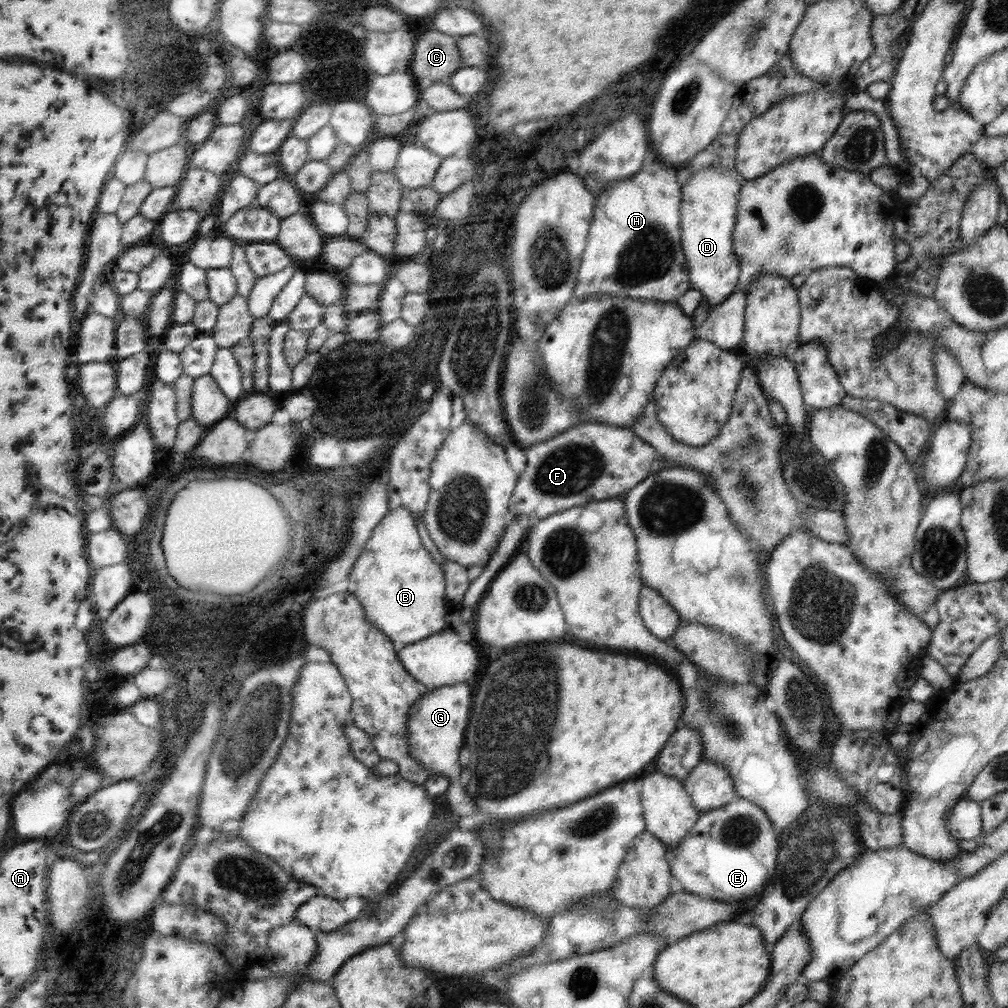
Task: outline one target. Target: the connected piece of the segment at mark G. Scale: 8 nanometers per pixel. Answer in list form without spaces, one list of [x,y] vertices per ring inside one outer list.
[[[457,682],[456,684],[448,684],[429,689],[424,695],[420,696],[416,704],[412,705],[408,715],[408,739],[409,753],[412,758],[415,758],[420,764],[423,764],[427,769],[430,769],[432,774],[441,772],[448,778],[449,787],[447,788],[446,800],[450,804],[450,808],[460,814],[458,818],[466,816],[474,816],[479,812],[475,798],[465,789],[466,783],[462,783],[463,767],[459,763],[459,754],[461,753],[464,744],[464,736],[466,734],[466,722],[468,722],[468,712],[470,712],[470,702],[472,702],[472,692],[466,682]]]

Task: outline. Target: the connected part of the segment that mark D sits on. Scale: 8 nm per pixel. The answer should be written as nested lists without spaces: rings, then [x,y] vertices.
[[[703,168],[683,177],[681,186],[681,245],[691,288],[699,290],[709,306],[718,306],[732,294],[740,274],[739,256],[733,250],[737,206],[742,179],[735,168]]]

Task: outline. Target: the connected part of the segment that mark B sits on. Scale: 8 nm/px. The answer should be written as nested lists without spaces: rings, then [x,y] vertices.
[[[405,506],[389,510],[380,524],[376,525],[372,536],[365,544],[366,548],[354,562],[348,577],[350,584],[347,592],[356,596],[364,607],[367,621],[388,636],[397,652],[408,643],[422,641],[445,630],[449,622],[448,610],[452,606],[445,592],[445,574],[420,542],[414,522],[415,517]]]

